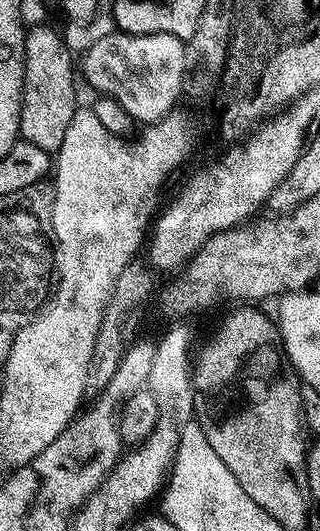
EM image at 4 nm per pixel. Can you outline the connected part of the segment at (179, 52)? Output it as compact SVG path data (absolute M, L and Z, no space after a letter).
M110 31L99 37L81 57L81 77L88 81L96 94L111 98L121 105L137 123L159 123L172 112L183 97L185 75L185 42L173 35L133 35Z

